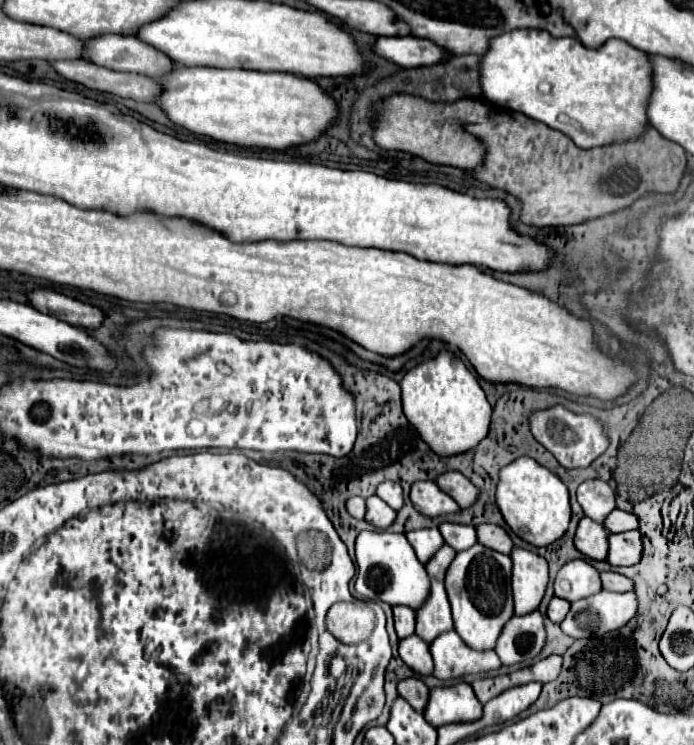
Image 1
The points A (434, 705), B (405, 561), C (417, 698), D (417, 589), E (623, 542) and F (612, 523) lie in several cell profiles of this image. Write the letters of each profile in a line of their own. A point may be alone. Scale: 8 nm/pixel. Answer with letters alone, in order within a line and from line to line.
A
B D
C
E
F

